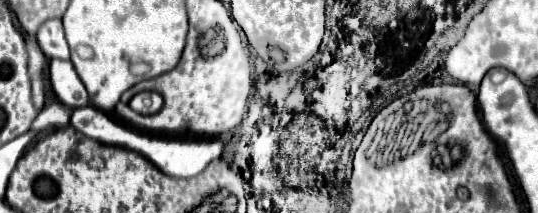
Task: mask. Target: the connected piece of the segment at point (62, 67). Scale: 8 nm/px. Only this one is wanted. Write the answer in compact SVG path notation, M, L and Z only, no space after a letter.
M51 60L49 80L59 102L74 108L86 107L89 104L85 86L81 86L81 80L69 60Z

